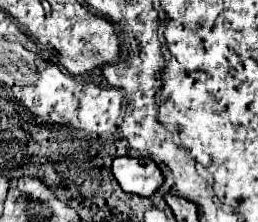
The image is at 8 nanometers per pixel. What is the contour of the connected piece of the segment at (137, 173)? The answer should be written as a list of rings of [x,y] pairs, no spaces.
[[[127,155],[115,157],[111,171],[123,191],[135,193],[141,197],[153,195],[163,183],[163,175],[159,167],[147,157],[141,157],[141,159],[127,157]]]

